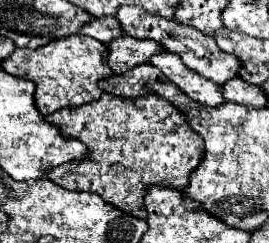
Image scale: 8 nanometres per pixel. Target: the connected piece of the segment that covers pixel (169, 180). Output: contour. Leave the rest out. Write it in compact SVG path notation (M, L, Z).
M103 93L101 99L89 105L59 109L47 121L59 125L65 137L75 137L89 149L87 161L59 165L47 177L69 191L97 193L107 203L139 219L147 219L143 207L149 185L169 185L183 191L187 189L189 175L205 157L199 133L191 129L175 105L157 95L127 99Z

